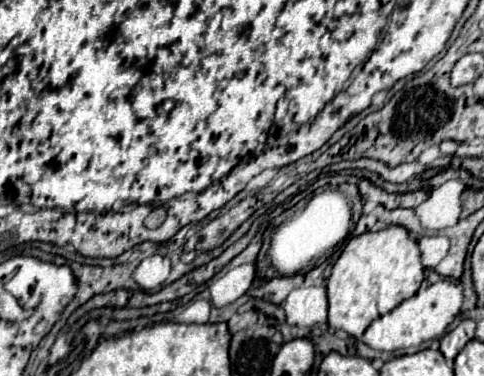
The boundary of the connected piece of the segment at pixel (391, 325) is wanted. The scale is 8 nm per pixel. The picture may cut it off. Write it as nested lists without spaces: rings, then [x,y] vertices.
[[[443,278],[427,288],[419,288],[419,292],[413,298],[401,302],[395,310],[373,320],[371,326],[365,330],[365,334],[361,336],[361,340],[367,346],[375,350],[385,350],[385,352],[393,352],[397,348],[419,346],[421,342],[441,338],[447,326],[461,312],[461,306],[463,306],[463,282],[453,280],[453,278]]]

